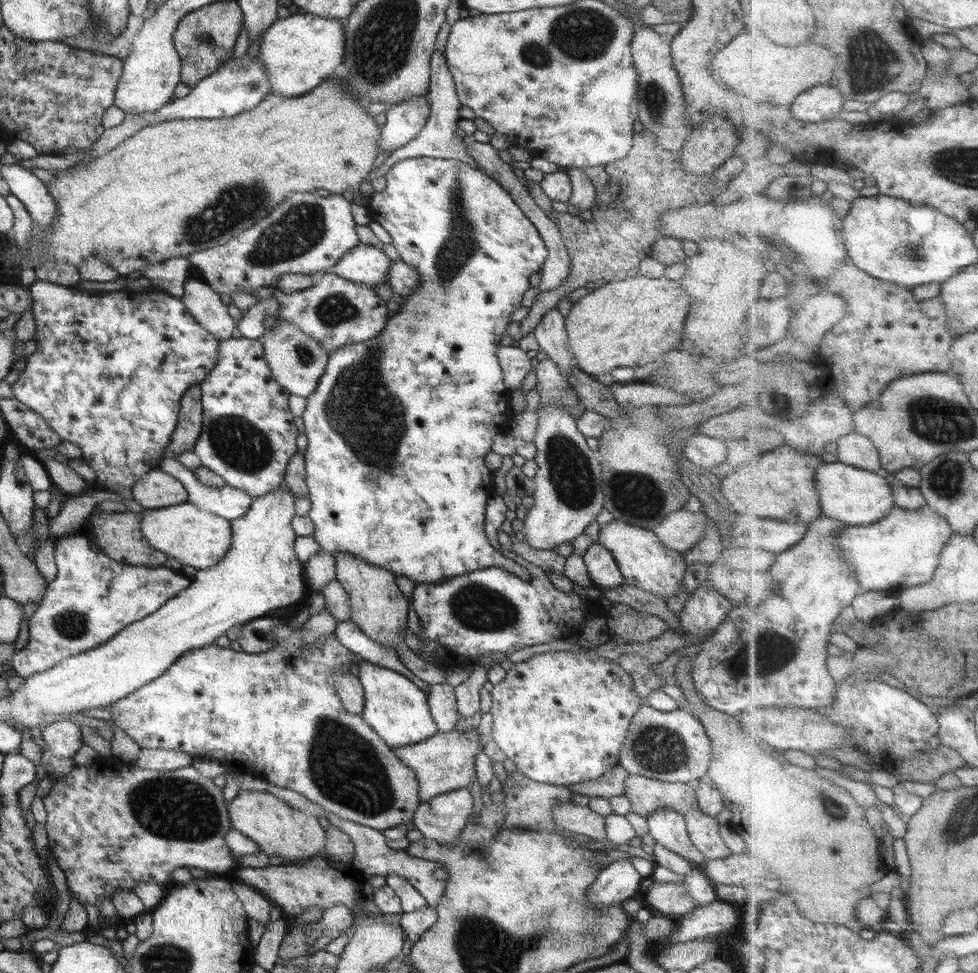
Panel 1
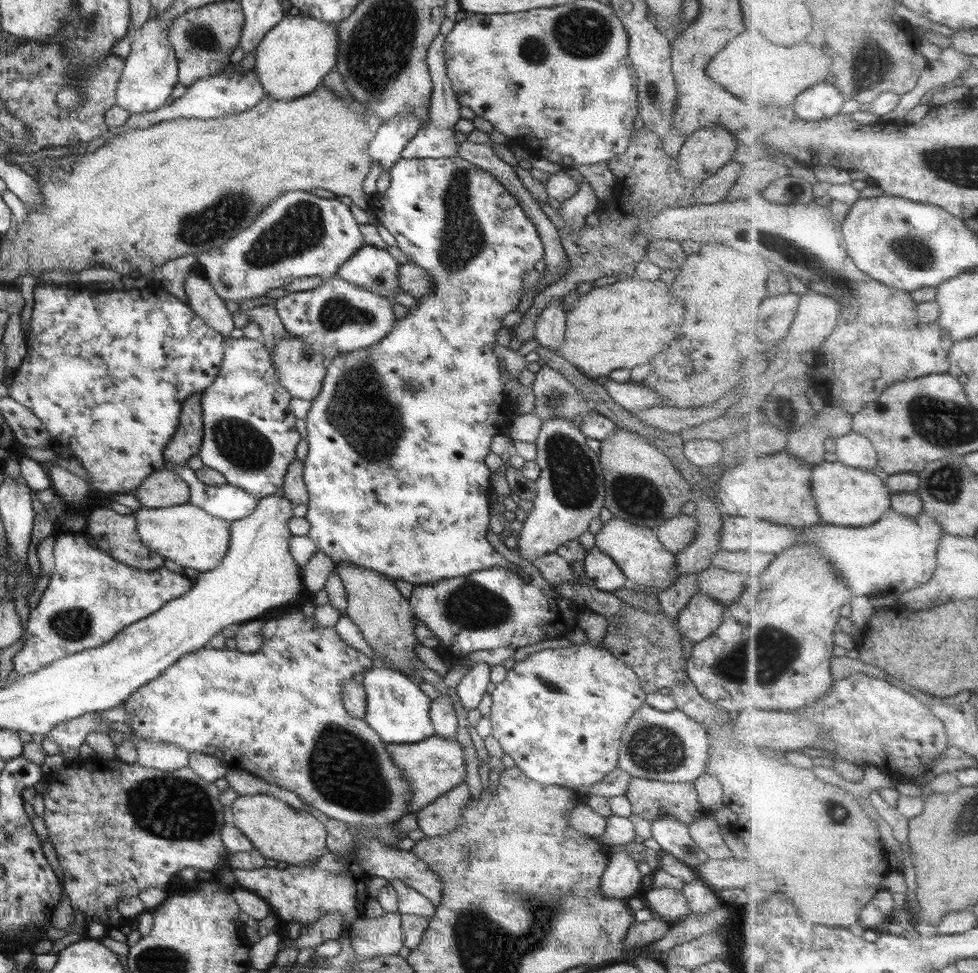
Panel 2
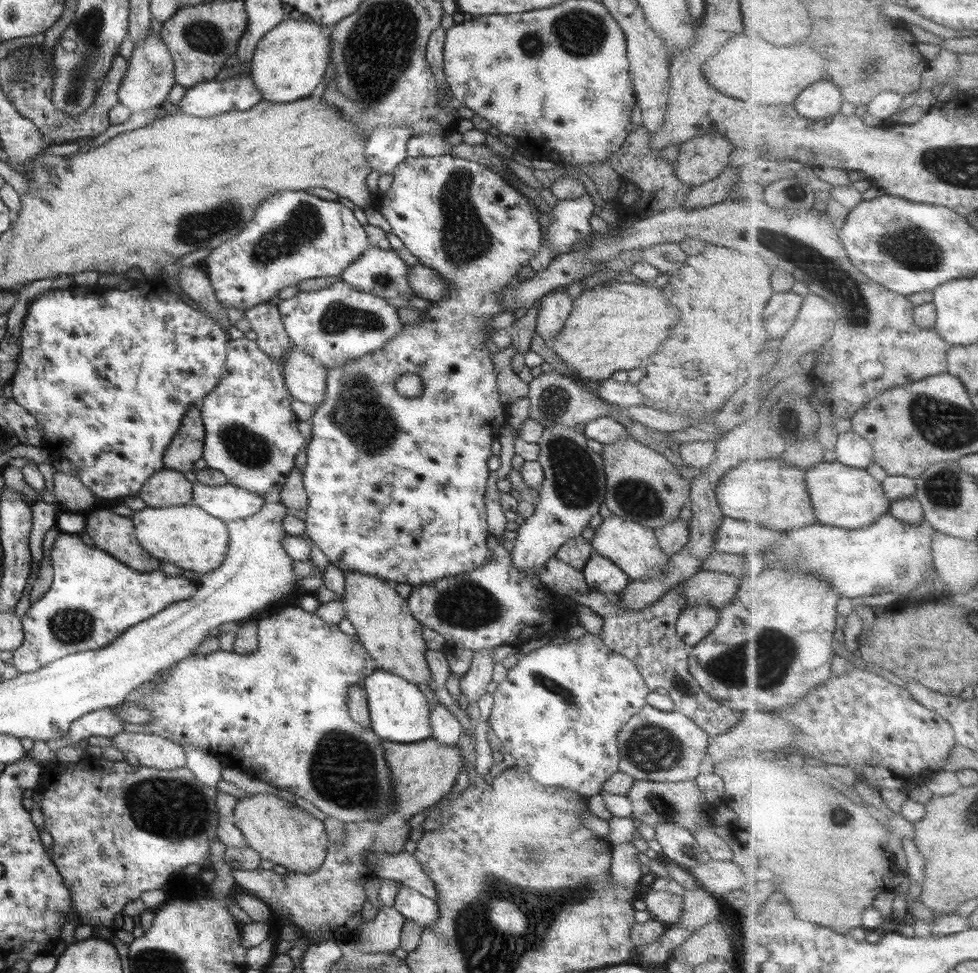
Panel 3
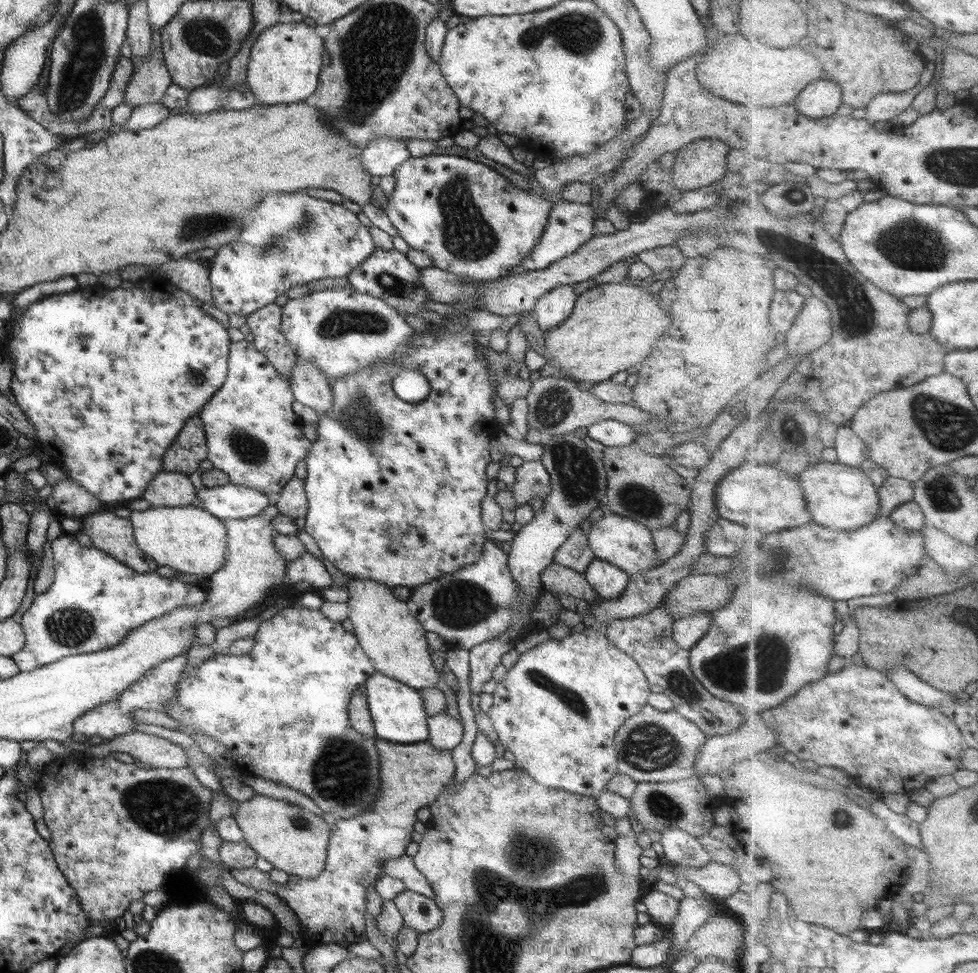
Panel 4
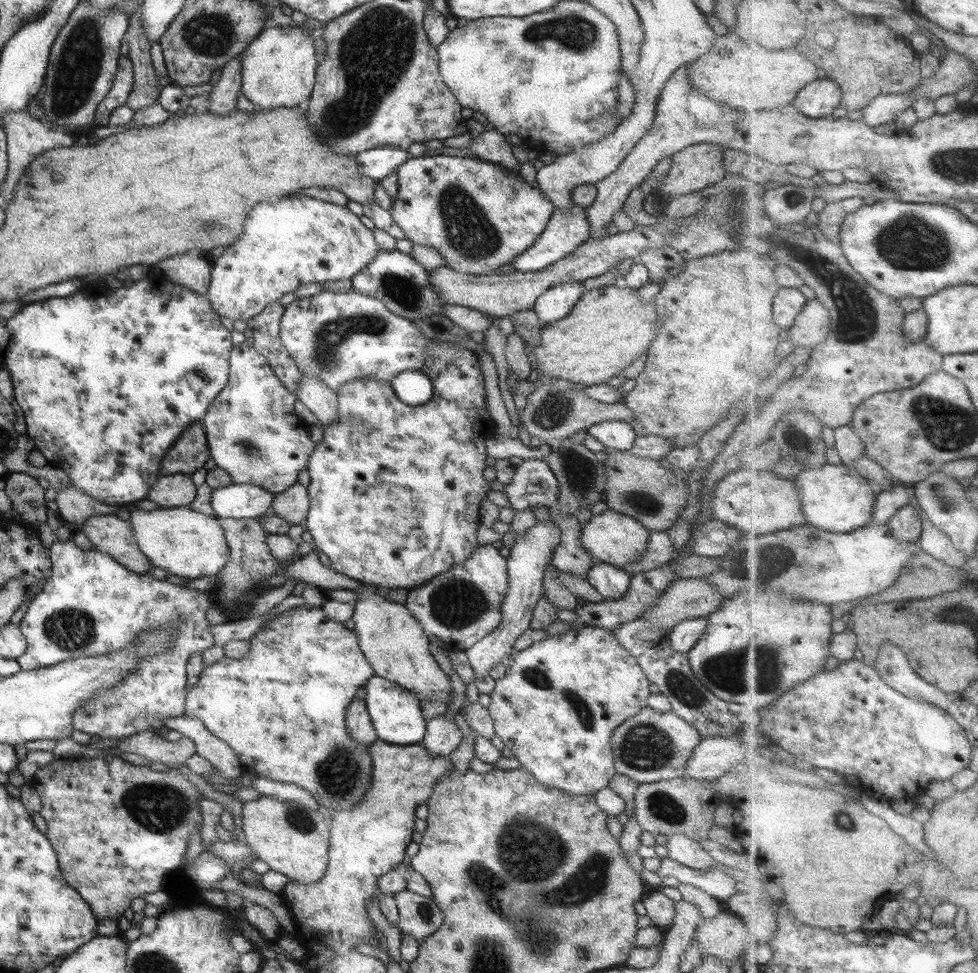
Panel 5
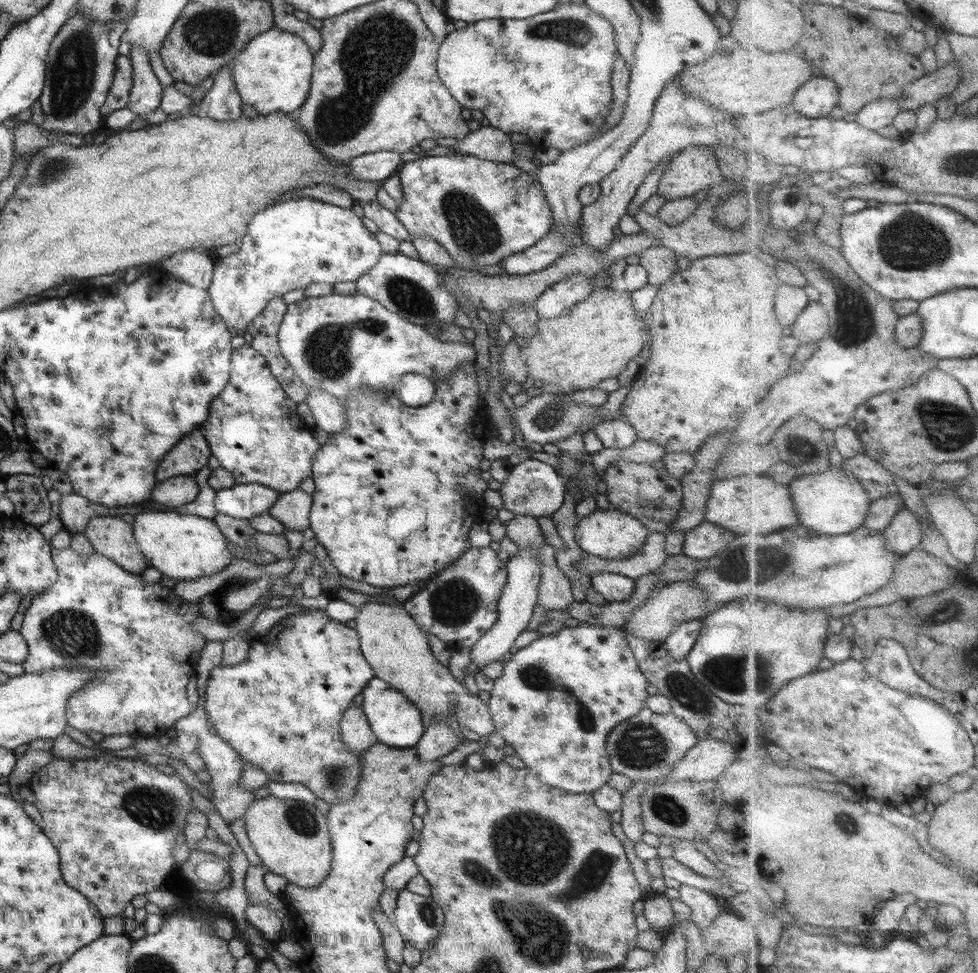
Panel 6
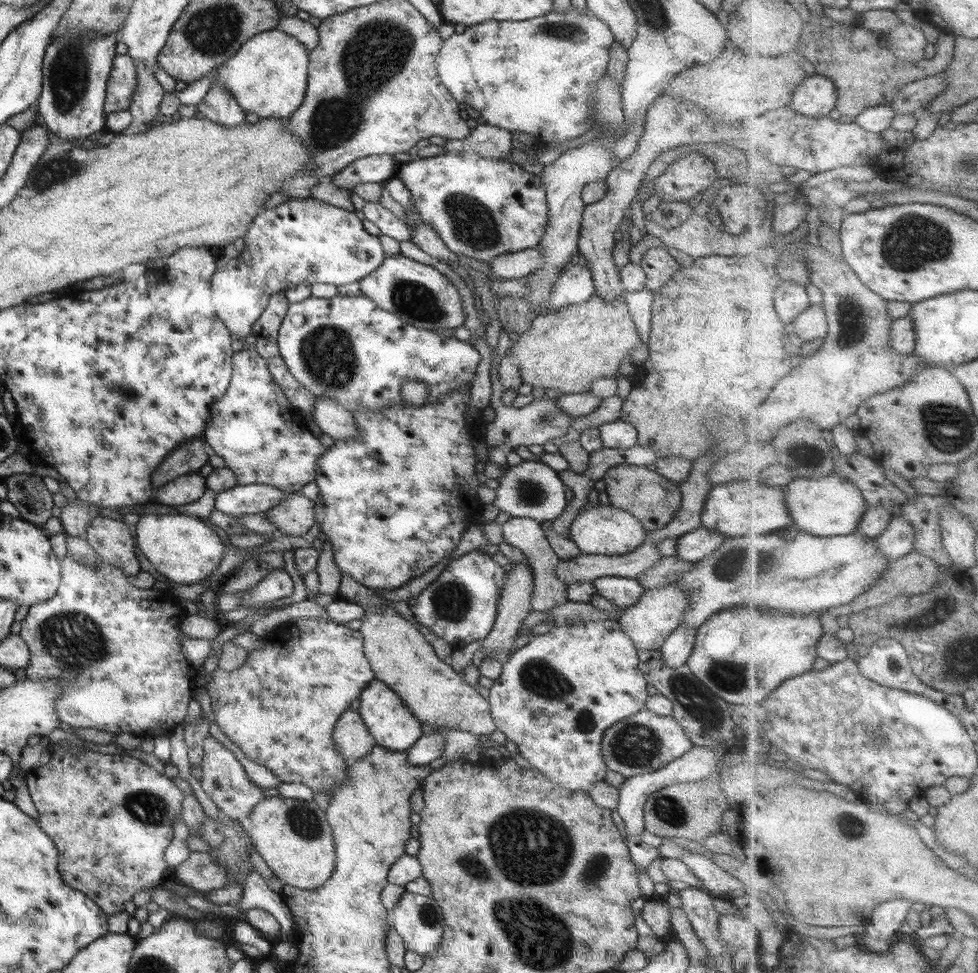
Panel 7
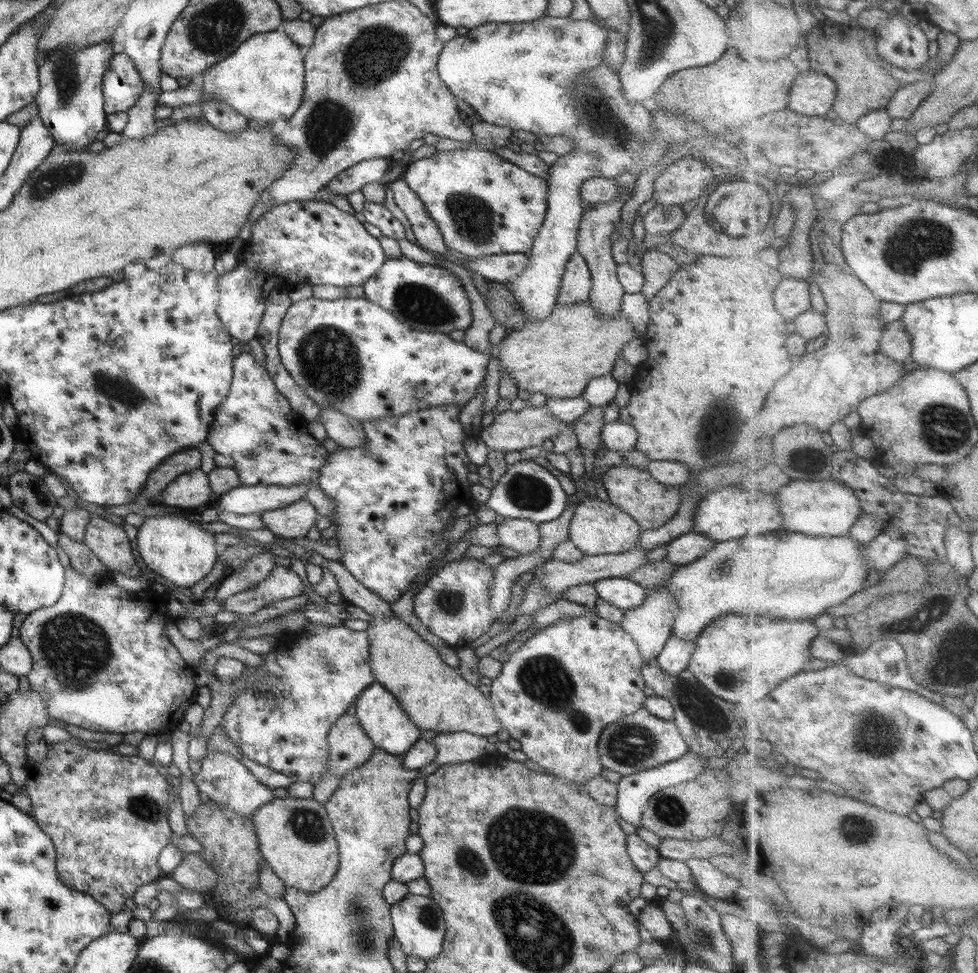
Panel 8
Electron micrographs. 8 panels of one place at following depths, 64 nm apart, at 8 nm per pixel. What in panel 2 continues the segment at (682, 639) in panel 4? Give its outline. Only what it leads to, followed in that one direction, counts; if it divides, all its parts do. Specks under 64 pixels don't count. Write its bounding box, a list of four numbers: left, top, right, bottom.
[678,593,725,642]

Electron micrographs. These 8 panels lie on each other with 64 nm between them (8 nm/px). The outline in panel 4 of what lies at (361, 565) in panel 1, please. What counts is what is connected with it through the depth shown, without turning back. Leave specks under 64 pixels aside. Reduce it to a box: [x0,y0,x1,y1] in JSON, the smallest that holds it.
[346,577,443,694]

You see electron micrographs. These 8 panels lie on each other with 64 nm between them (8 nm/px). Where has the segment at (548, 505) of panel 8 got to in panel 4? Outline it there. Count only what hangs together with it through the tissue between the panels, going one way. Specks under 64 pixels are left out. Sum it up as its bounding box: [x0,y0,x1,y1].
[510,461,550,505]

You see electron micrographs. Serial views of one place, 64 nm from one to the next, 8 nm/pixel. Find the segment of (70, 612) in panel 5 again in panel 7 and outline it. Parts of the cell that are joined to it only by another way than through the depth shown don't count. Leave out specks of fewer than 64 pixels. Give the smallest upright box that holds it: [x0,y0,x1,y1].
[19,555,198,738]

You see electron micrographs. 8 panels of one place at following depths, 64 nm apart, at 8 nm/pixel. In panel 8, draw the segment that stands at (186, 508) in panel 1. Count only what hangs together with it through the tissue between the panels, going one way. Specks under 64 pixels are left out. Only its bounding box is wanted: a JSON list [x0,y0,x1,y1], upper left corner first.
[136,515,220,588]

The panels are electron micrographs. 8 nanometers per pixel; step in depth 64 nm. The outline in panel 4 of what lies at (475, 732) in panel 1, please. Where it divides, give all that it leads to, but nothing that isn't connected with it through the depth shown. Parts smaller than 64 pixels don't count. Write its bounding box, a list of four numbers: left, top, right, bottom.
[229,739,456,949]

